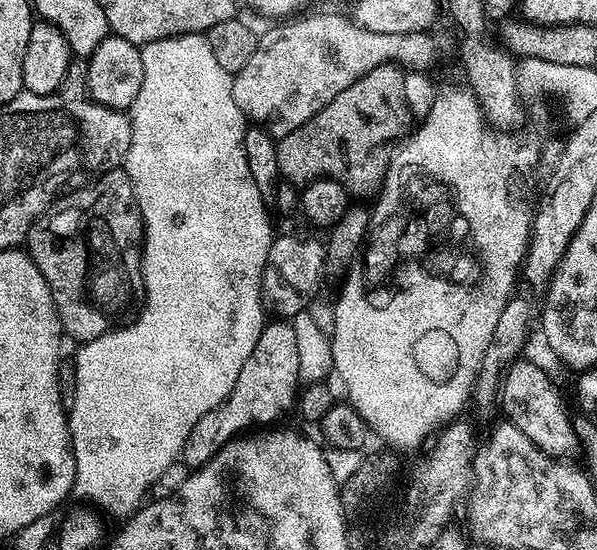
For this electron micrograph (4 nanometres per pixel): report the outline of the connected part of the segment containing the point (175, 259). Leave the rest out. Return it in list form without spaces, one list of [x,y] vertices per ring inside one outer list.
[[[191,32],[150,42],[140,48],[140,57],[142,86],[130,109],[132,133],[122,167],[128,173],[140,217],[144,219],[146,299],[131,322],[77,347],[76,389],[68,412],[76,459],[75,487],[102,507],[121,508],[124,514],[141,507],[143,496],[151,493],[158,478],[162,478],[162,470],[181,459],[194,422],[217,408],[234,390],[246,358],[258,346],[265,321],[200,319],[204,312],[212,316],[236,312],[244,299],[258,296],[274,239],[265,201],[258,186],[254,186],[246,162],[246,118],[238,110],[238,102],[234,102],[233,73],[218,66],[207,35]]]

